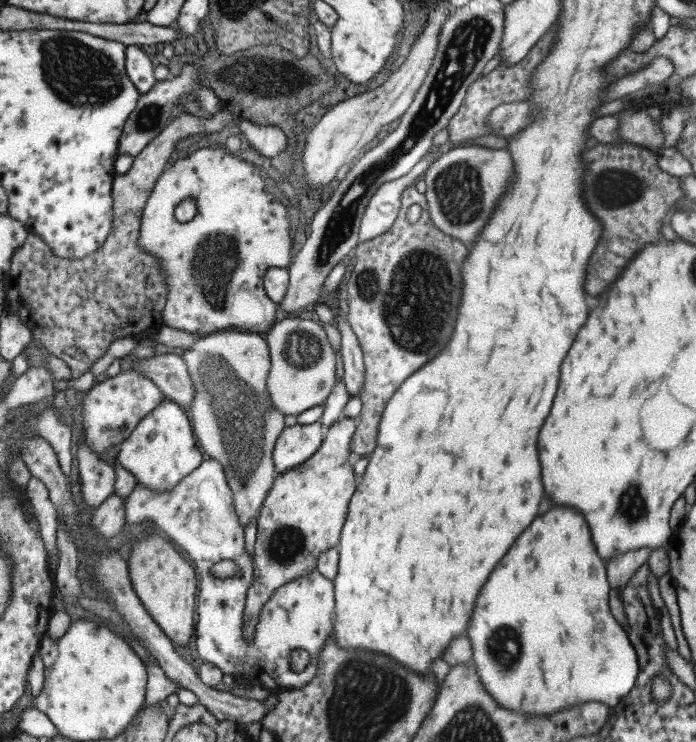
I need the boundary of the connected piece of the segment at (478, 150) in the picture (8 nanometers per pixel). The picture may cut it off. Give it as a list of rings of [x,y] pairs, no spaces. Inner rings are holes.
[[[460,146],[441,154],[421,176],[426,189],[428,215],[442,232],[471,247],[480,236],[497,200],[507,192],[514,176],[514,165],[505,149]]]

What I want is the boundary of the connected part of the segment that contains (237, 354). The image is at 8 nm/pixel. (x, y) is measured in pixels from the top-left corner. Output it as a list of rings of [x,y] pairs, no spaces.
[[[234,331],[199,334],[191,346],[177,351],[187,366],[187,374],[195,388],[191,406],[186,409],[196,444],[205,458],[221,464],[227,486],[232,492],[237,522],[245,527],[258,513],[265,495],[271,488],[277,472],[273,466],[272,450],[277,436],[283,430],[284,414],[269,402],[265,388],[269,372],[269,351],[262,334]]]

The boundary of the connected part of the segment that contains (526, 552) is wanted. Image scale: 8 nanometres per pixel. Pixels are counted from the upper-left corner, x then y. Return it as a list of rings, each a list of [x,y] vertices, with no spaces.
[[[557,506],[557,508],[549,508],[545,514],[535,518],[527,526],[527,530],[523,530],[521,536],[513,542],[513,546],[507,550],[505,558],[501,558],[501,562],[493,568],[493,572],[489,574],[487,582],[483,584],[483,588],[475,600],[469,628],[465,631],[471,640],[473,651],[469,663],[473,664],[473,668],[477,671],[477,677],[479,677],[483,689],[493,697],[493,701],[497,701],[497,705],[501,705],[505,709],[521,711],[522,714],[530,714],[530,716],[546,716],[546,714],[555,714],[559,709],[581,704],[583,701],[600,702],[612,709],[624,696],[627,696],[635,684],[637,674],[639,674],[637,654],[629,643],[622,625],[619,625],[610,614],[608,608],[610,587],[607,583],[604,563],[591,542],[589,528],[585,526],[585,520],[581,518],[581,514],[577,514],[573,508]]]

